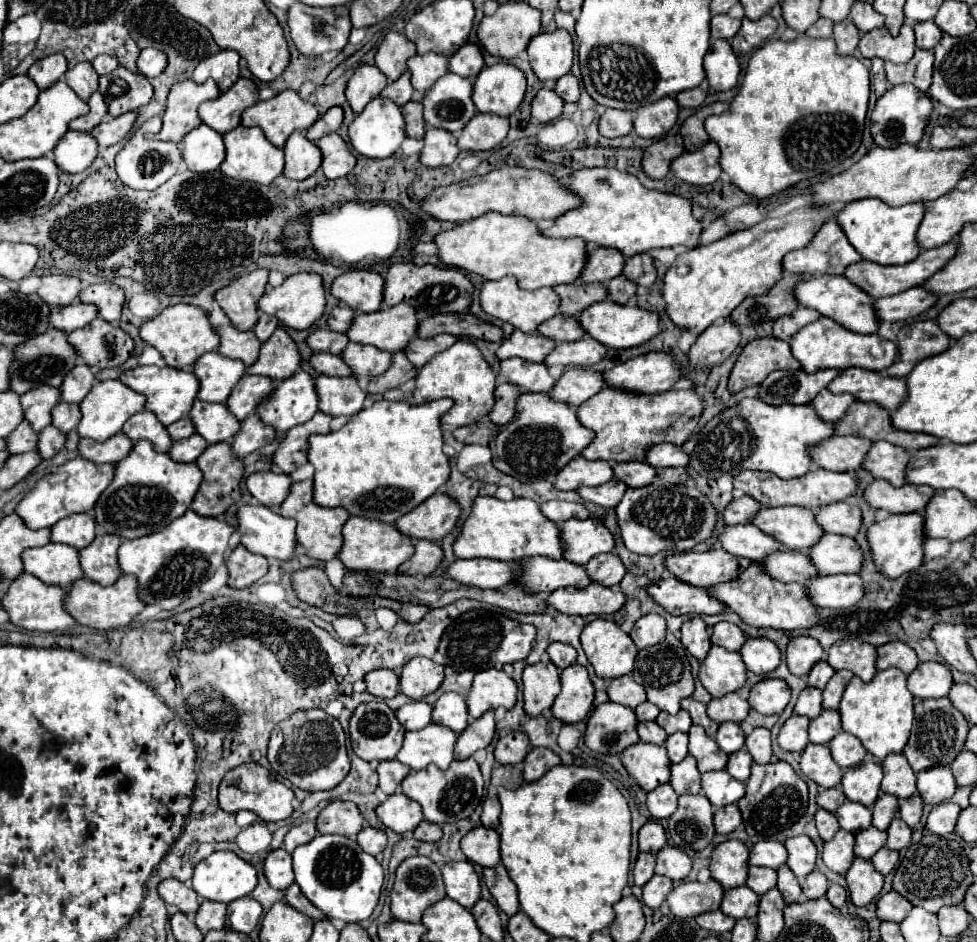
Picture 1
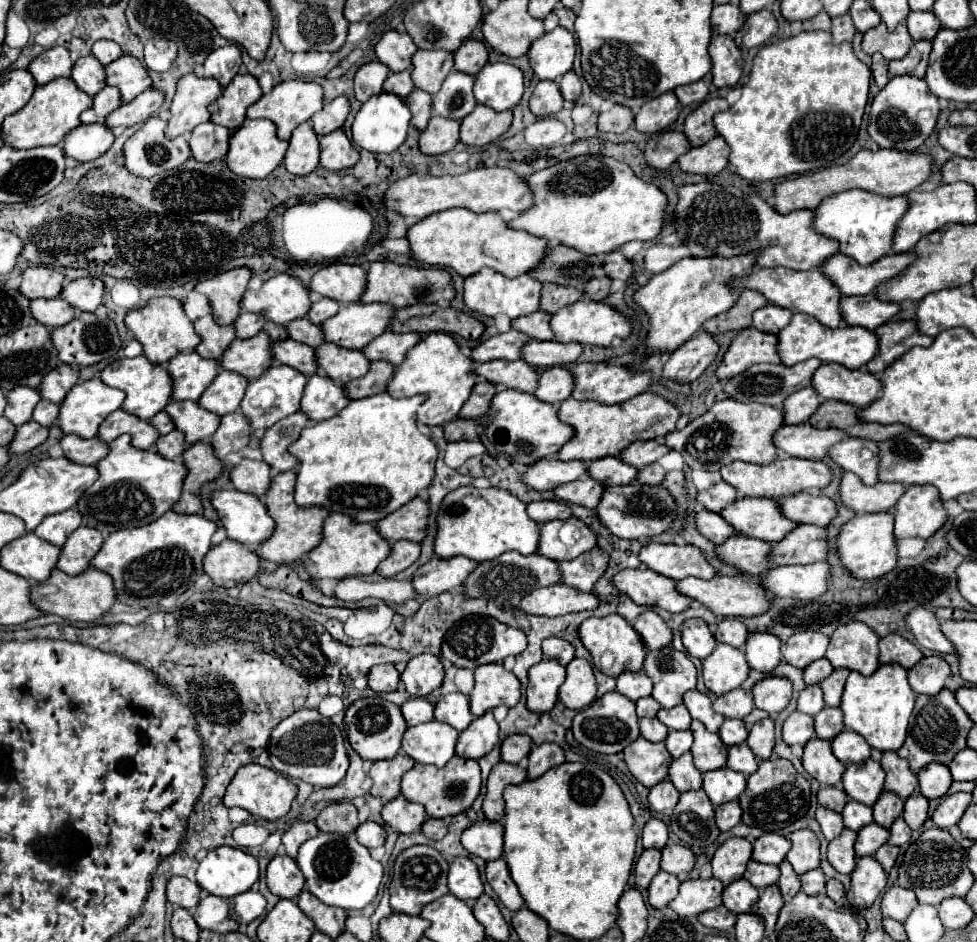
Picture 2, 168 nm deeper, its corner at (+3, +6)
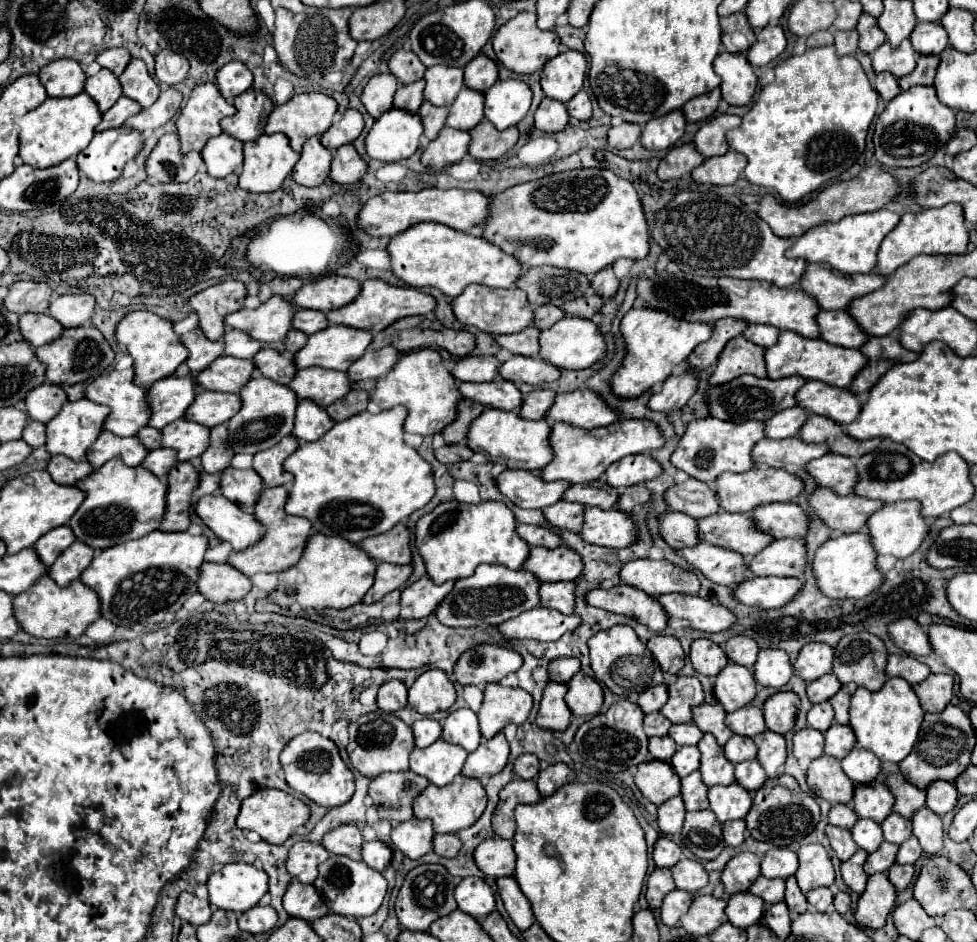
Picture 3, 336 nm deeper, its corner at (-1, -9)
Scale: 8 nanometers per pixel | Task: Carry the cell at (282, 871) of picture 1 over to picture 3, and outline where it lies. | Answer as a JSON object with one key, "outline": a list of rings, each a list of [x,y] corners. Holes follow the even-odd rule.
{"outline":[[[291,881],[287,885],[287,891],[283,895],[283,907],[291,917],[301,917],[305,921],[313,921],[315,917],[309,915],[323,915],[327,913],[327,907],[323,907],[323,901],[319,899],[313,885]]]}

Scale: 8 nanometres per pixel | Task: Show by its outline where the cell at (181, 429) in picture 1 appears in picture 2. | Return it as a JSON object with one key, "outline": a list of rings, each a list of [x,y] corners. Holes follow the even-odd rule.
{"outline":[[[159,412],[151,418],[151,424],[153,428],[159,432],[159,434],[167,434],[167,432],[173,432],[175,426],[173,426],[173,420],[171,416],[167,416],[167,412]]]}

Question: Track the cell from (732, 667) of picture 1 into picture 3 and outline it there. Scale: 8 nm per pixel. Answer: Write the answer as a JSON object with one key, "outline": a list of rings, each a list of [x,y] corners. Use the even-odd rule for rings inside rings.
{"outline":[[[727,663],[727,667],[715,677],[713,695],[725,707],[727,713],[737,711],[753,701],[757,693],[757,683],[753,673],[737,663]]]}

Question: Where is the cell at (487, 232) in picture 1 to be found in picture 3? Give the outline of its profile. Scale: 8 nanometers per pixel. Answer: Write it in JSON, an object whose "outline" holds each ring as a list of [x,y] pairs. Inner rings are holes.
{"outline":[[[417,223],[405,235],[395,235],[387,247],[391,253],[391,271],[411,287],[435,287],[449,297],[457,297],[471,283],[509,289],[523,273],[523,265],[501,251],[495,243],[473,237],[441,223]]]}

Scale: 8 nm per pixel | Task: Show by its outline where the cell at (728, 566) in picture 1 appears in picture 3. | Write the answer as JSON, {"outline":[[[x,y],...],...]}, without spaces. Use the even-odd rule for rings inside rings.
{"outline":[[[637,559],[623,565],[621,579],[627,585],[633,585],[649,595],[663,593],[683,593],[697,595],[699,579],[693,569],[683,569],[673,565],[671,561],[653,561],[653,559]]]}

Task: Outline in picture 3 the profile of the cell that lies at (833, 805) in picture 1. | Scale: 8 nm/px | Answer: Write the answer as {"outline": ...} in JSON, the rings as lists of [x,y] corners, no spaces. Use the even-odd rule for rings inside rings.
{"outline":[[[833,805],[829,811],[829,823],[843,827],[843,829],[851,829],[857,821],[855,811],[849,805]]]}

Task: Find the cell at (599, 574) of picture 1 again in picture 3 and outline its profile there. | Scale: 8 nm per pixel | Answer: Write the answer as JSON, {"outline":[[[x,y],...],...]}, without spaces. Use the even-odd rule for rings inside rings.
{"outline":[[[555,581],[555,583],[541,583],[541,607],[557,609],[565,615],[575,611],[575,589],[577,581]]]}

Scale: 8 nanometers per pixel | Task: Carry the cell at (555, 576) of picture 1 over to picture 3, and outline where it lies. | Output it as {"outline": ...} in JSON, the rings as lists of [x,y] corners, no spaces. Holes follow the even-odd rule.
{"outline":[[[479,565],[475,575],[455,583],[455,589],[435,609],[437,619],[449,627],[473,627],[473,625],[501,625],[529,609],[539,607],[541,581],[531,571],[513,571],[505,565]]]}

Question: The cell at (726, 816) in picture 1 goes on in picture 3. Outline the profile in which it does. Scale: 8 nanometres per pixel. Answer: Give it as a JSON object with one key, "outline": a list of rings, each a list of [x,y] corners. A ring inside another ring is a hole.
{"outline":[[[739,819],[739,821],[727,821],[723,825],[723,839],[731,847],[741,845],[743,839],[745,839],[745,821],[743,819]]]}

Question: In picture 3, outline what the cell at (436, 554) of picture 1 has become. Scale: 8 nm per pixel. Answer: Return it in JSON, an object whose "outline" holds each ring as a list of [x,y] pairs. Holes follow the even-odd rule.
{"outline":[[[379,563],[375,573],[373,587],[365,593],[365,603],[375,603],[383,595],[399,589],[413,573],[413,565],[393,565],[393,563]]]}

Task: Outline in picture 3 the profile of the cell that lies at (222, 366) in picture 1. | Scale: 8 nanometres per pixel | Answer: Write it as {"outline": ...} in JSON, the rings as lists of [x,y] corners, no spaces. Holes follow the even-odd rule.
{"outline":[[[169,375],[153,383],[147,393],[147,399],[151,403],[149,425],[161,429],[171,421],[181,419],[187,407],[195,401],[195,391],[197,391],[195,375],[187,375],[187,377]]]}

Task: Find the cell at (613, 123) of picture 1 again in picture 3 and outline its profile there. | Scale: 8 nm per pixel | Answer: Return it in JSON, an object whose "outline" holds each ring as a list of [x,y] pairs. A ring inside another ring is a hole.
{"outline":[[[623,121],[621,125],[609,129],[607,141],[609,141],[611,149],[627,149],[639,141],[639,135],[641,135],[641,127],[637,123],[625,123]]]}

